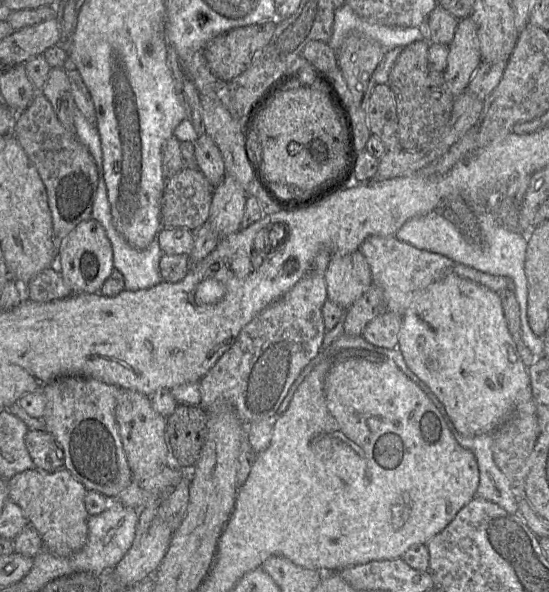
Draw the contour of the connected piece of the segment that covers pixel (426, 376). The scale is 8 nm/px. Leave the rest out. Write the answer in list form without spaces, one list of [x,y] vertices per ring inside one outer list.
[[[453,272],[413,295],[403,314],[397,348],[408,368],[443,403],[463,436],[494,434],[520,403],[533,397],[528,368],[509,331],[499,294]]]

